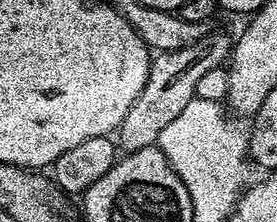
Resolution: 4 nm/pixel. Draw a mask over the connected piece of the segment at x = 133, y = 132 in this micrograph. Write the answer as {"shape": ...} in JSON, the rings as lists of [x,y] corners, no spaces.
{"shape":[[[208,32],[201,40],[189,44],[189,48],[156,53],[151,60],[149,80],[145,80],[145,88],[141,88],[141,96],[133,100],[133,108],[125,112],[125,120],[118,128],[117,138],[121,146],[123,141],[122,149],[130,152],[156,145],[161,132],[165,132],[165,128],[169,128],[177,116],[188,113],[196,99],[197,84],[202,74],[228,61],[232,45],[232,35]]]}

